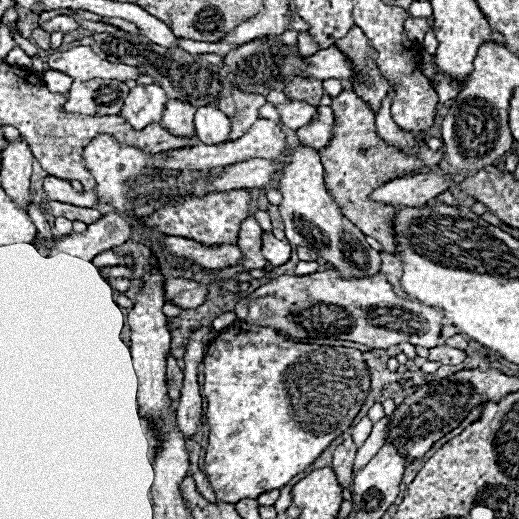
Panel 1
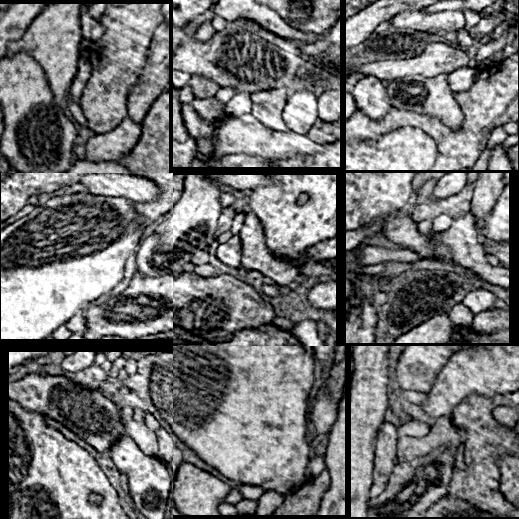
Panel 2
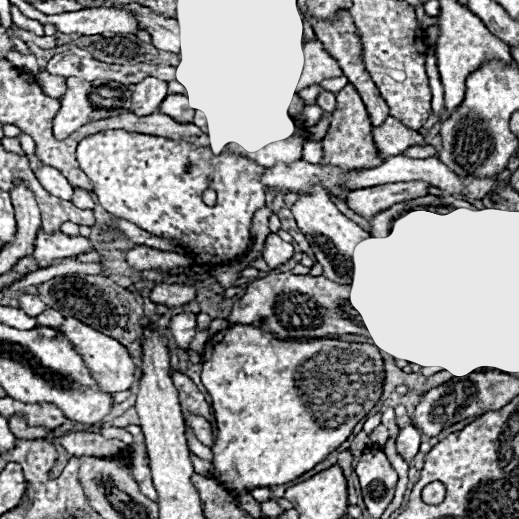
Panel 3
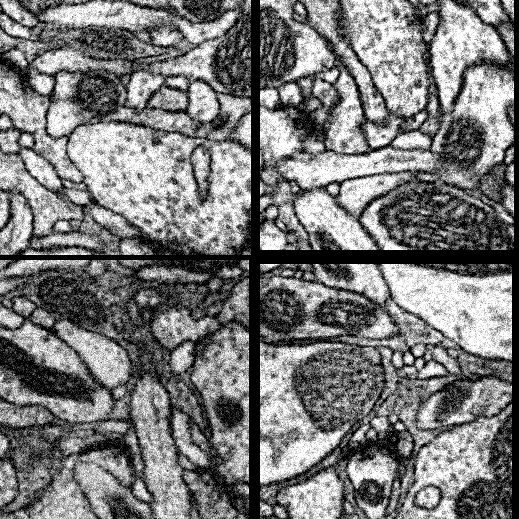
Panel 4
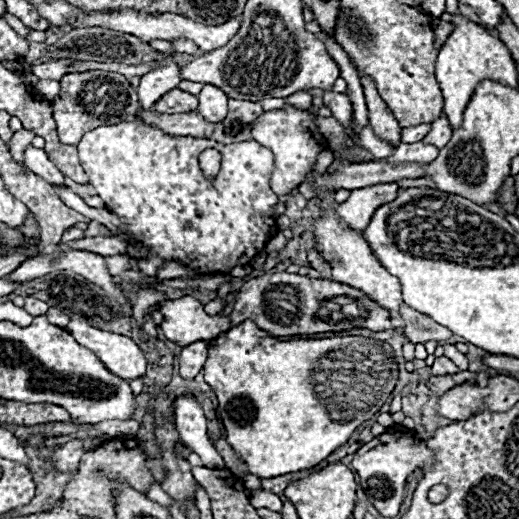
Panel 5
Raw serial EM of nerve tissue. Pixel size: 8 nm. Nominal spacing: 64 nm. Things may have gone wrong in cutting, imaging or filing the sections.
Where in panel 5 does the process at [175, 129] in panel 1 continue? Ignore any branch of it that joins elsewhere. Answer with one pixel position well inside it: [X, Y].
[176, 101]

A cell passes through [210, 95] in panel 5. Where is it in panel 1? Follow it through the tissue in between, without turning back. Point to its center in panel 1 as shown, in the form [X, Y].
[212, 128]

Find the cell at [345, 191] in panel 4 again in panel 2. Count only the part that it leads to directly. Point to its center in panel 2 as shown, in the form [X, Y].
[137, 189]

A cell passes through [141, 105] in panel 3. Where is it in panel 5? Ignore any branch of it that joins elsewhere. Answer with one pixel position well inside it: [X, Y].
[158, 82]

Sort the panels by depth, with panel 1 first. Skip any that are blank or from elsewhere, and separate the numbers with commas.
1, 2, 3, 4, 5

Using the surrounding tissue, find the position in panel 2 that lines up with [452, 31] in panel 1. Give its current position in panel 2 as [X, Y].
[62, 34]

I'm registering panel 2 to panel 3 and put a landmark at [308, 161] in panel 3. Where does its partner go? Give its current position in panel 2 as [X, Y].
[204, 155]

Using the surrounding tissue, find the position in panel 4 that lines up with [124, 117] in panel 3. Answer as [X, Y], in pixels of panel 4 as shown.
[115, 112]

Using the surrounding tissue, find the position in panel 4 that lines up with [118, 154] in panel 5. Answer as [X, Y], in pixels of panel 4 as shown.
[109, 149]

